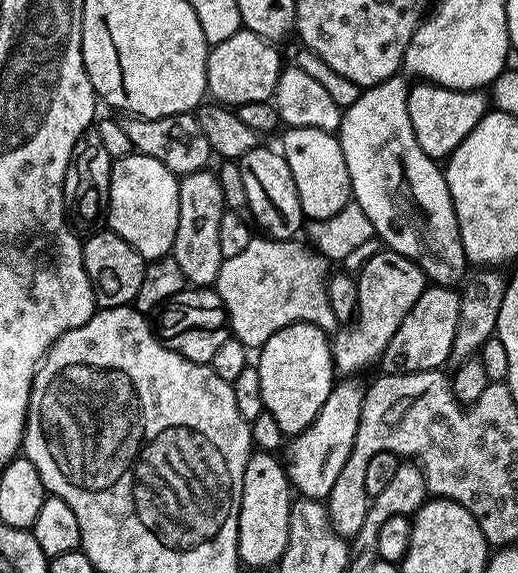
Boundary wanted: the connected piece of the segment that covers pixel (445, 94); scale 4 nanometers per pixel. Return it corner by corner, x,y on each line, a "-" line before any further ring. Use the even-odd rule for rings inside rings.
422,81
417,86
414,85
409,92
409,115
417,146
423,148
423,152
427,152
427,156
434,160
448,159
453,150
463,144
475,124
483,120
486,112
487,98
479,90
452,90
446,86
435,86
431,82

